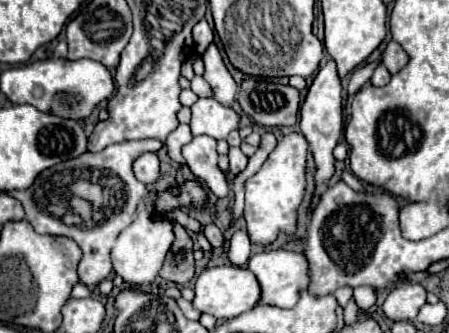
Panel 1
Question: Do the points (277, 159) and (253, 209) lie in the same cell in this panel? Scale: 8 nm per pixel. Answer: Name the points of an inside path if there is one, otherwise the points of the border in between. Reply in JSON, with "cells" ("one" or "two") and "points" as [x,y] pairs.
{"cells":"one","points":[[264,185]]}

